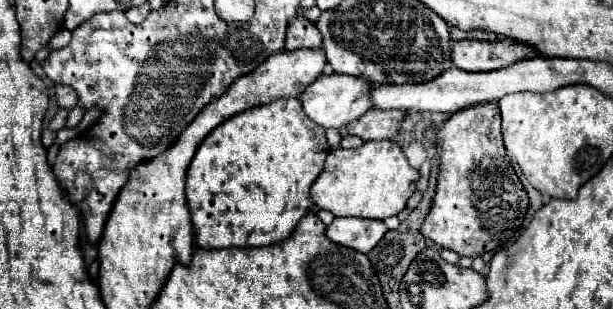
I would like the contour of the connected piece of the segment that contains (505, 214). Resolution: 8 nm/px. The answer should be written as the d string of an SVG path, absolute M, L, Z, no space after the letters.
M486 102L452 112L446 120L432 124L426 130L426 138L438 150L440 168L436 196L420 232L460 256L480 256L510 240L522 226L528 196L506 156L498 106Z

